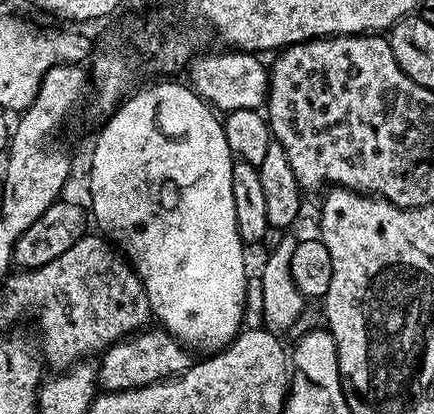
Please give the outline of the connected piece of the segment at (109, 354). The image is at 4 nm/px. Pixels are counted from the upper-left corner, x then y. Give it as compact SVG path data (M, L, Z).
M163 327L152 328L134 333L104 350L98 361L98 385L101 390L122 392L146 387L155 381L174 378L194 364L193 354L175 337L171 337Z

